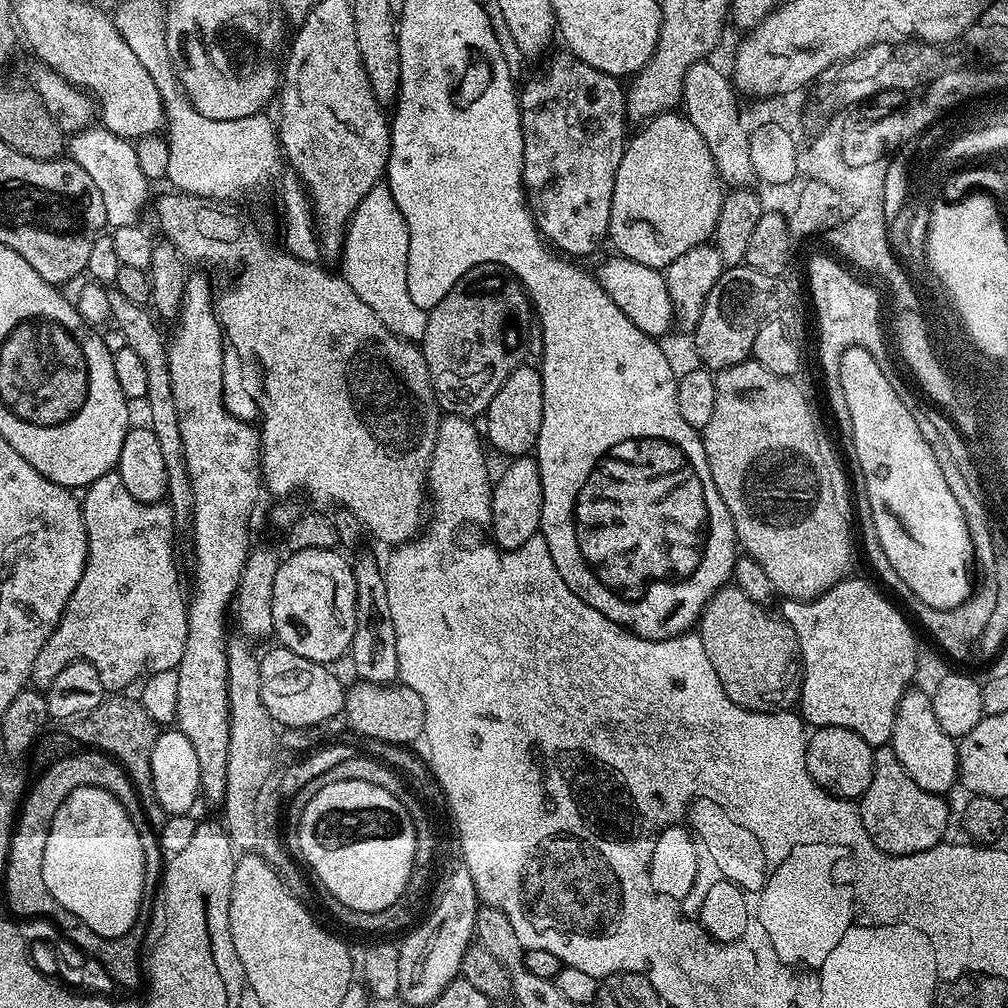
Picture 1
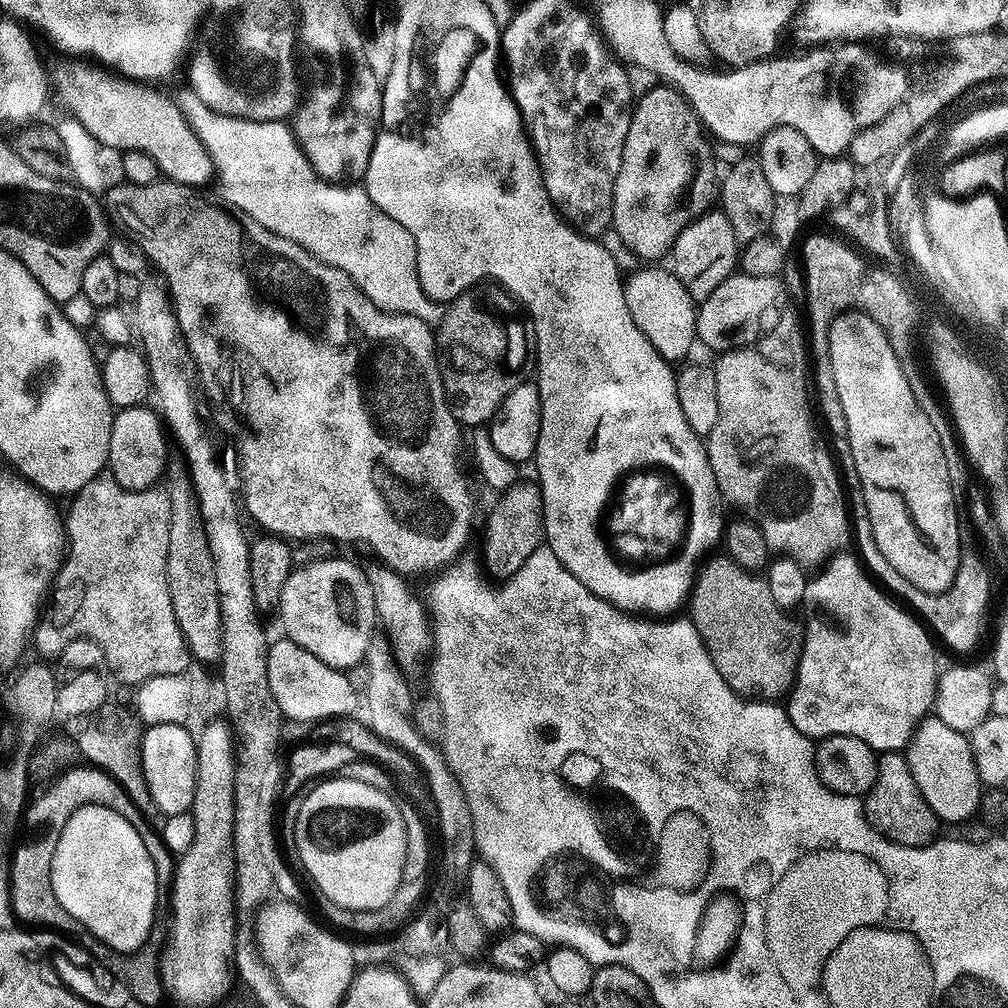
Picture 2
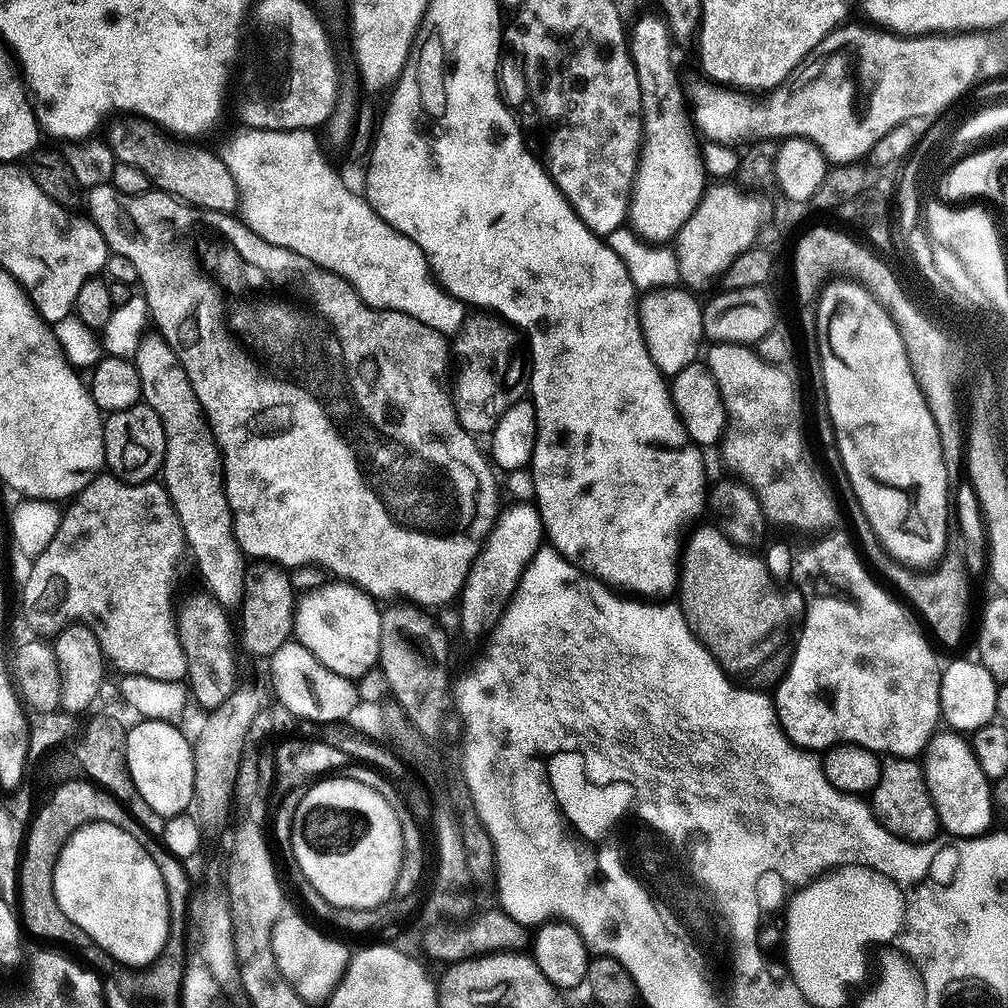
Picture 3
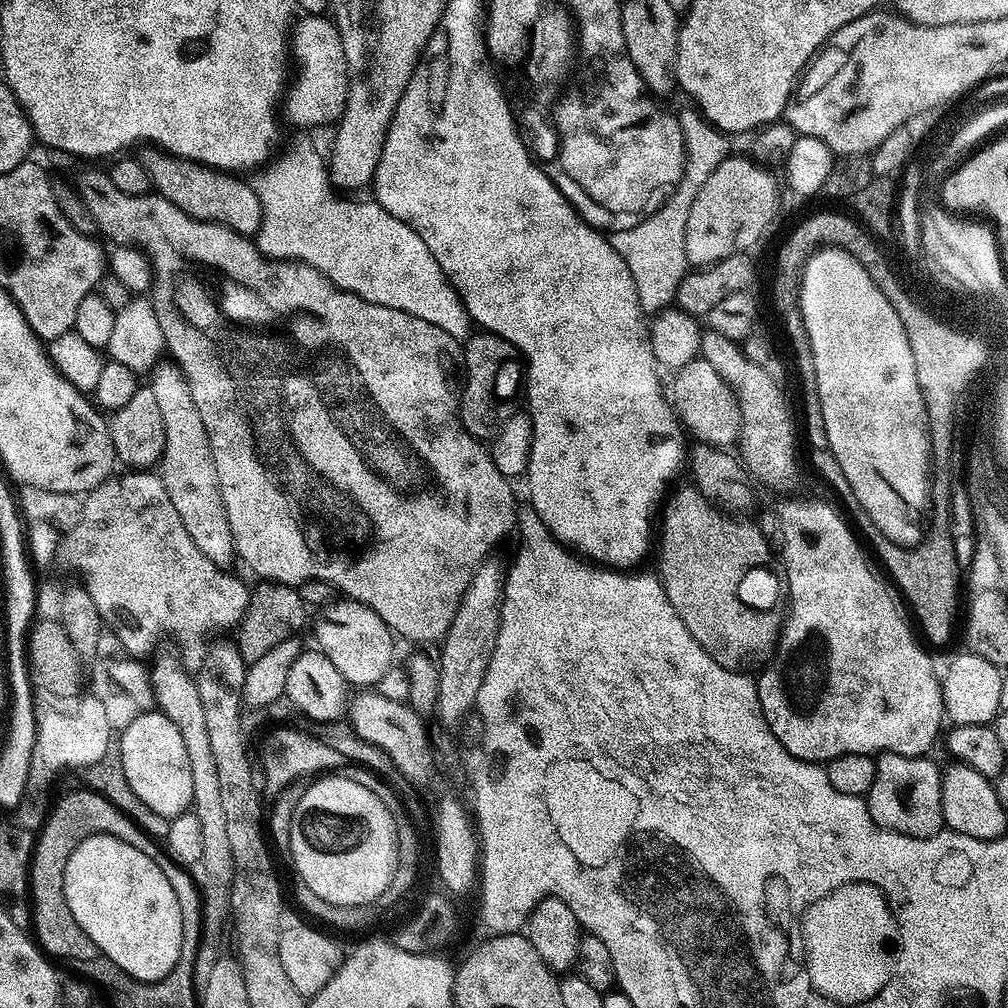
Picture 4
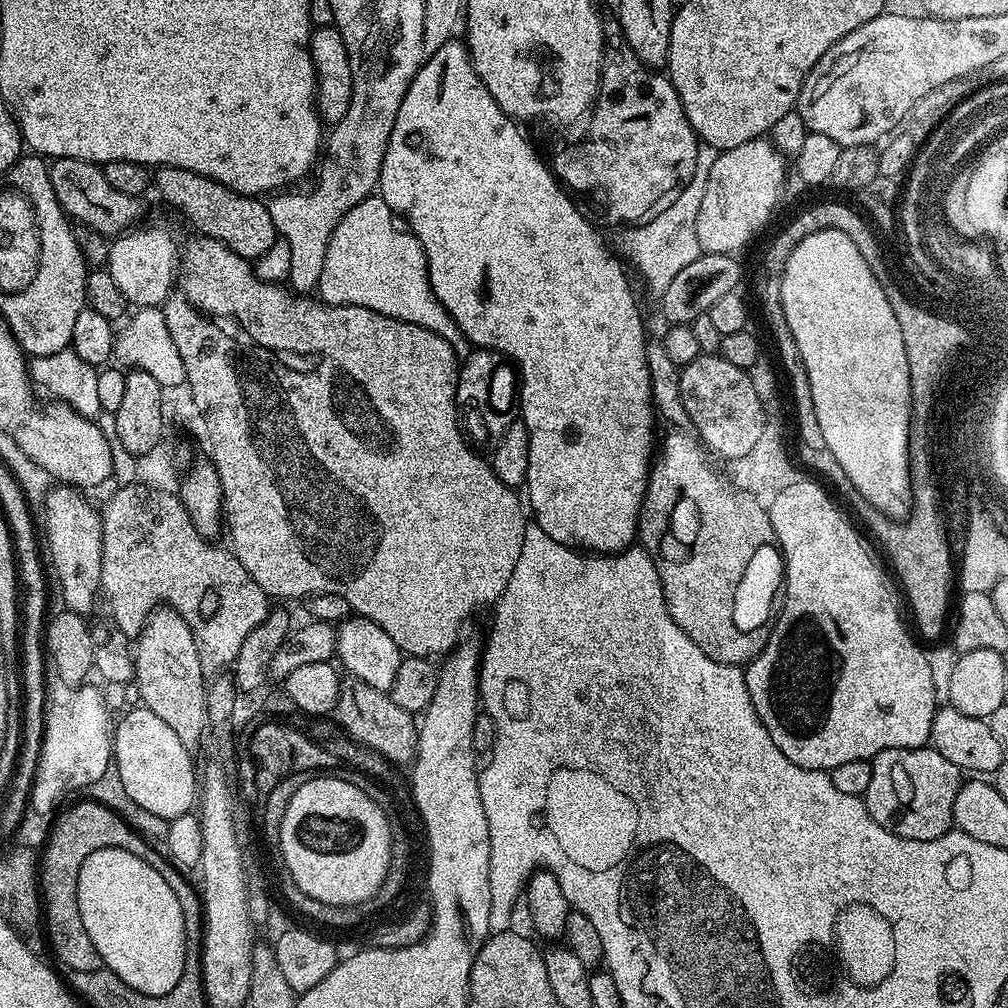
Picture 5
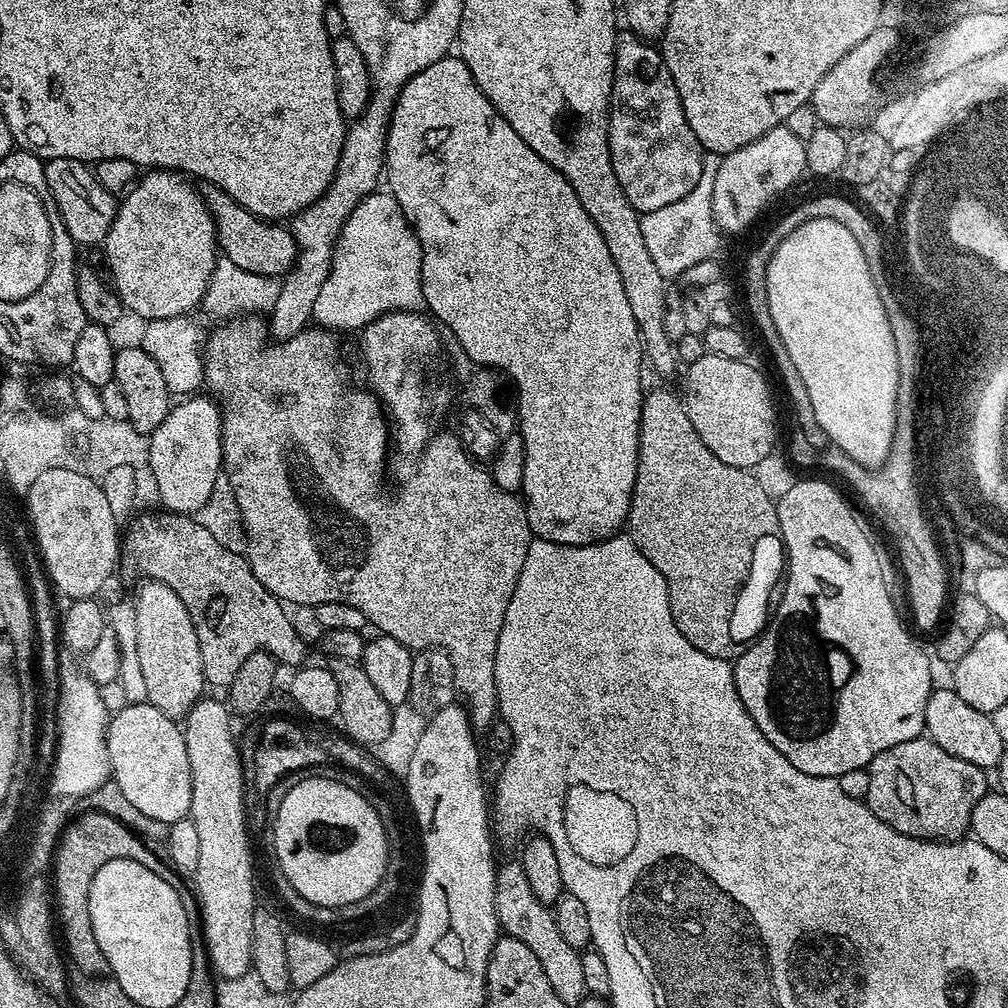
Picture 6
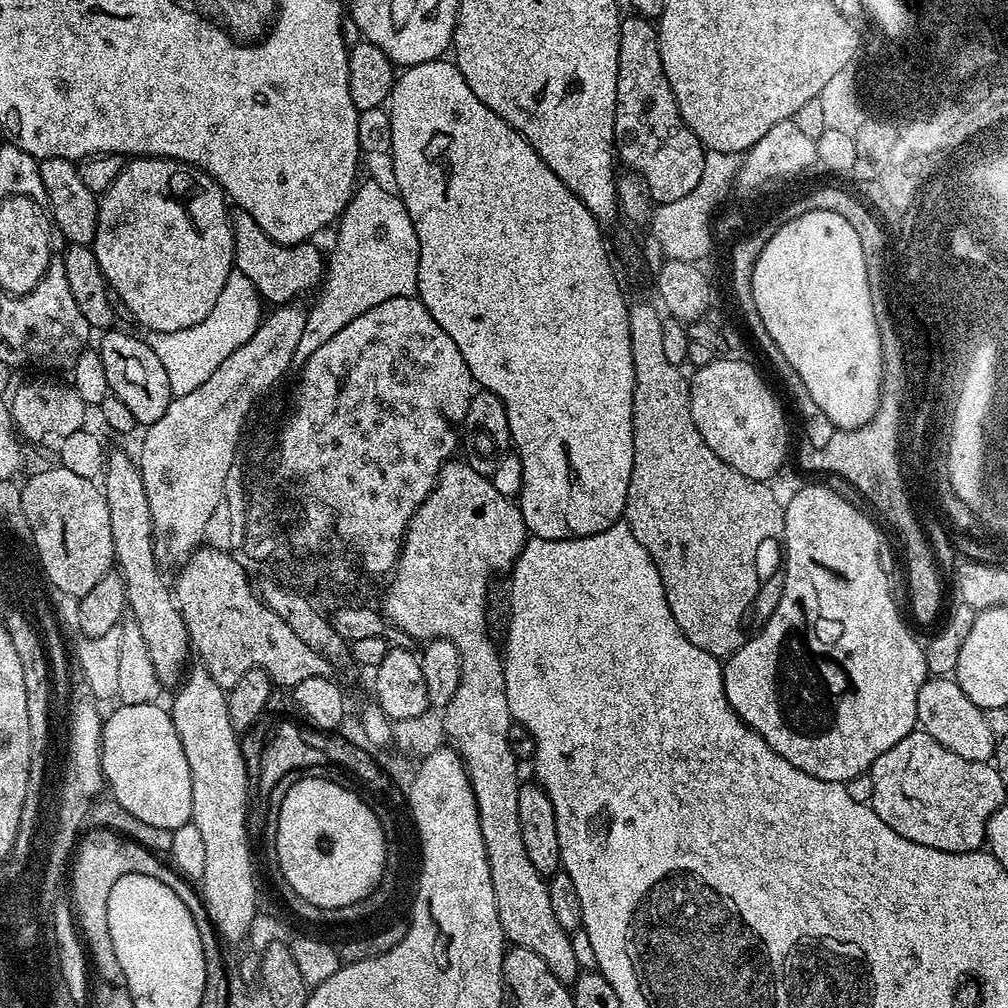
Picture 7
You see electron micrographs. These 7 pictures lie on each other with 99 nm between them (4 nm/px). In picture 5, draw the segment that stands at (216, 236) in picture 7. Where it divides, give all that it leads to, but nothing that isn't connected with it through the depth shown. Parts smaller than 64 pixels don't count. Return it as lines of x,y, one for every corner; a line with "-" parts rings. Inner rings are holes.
133,227
127,232
120,233
109,246
109,260
106,271
110,278
122,290
129,305
137,309
157,307
167,300
176,283
176,273
180,263
181,249
176,248
176,240
164,228

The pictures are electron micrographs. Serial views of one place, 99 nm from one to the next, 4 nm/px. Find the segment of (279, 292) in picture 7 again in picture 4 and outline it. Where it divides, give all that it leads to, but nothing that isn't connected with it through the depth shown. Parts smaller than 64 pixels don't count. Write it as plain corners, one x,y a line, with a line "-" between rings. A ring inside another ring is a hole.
144,146
139,149
138,159
142,170
150,178
155,195
166,198
178,210
199,220
209,220
224,224
230,230
252,238
260,230
261,206
257,200
255,187
239,175
211,168
181,156
171,156
163,148

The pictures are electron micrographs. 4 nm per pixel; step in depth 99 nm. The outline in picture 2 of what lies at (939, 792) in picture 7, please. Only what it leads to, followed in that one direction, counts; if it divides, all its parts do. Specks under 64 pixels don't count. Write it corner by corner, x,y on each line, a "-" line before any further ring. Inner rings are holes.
900,752
879,753
877,777
863,801
864,812
873,828
890,842
907,848
924,848
937,839
938,821
934,810
926,806
926,798
922,798
922,790
918,790
918,782
914,782
908,761

